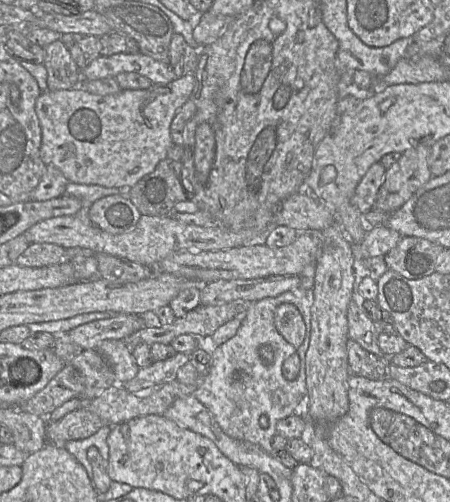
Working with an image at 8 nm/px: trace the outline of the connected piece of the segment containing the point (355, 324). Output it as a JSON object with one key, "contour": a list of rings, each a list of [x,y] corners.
{"contour":[[[354,291],[347,310],[349,338],[368,352],[385,359],[377,342],[378,333],[364,310],[363,301]]]}

